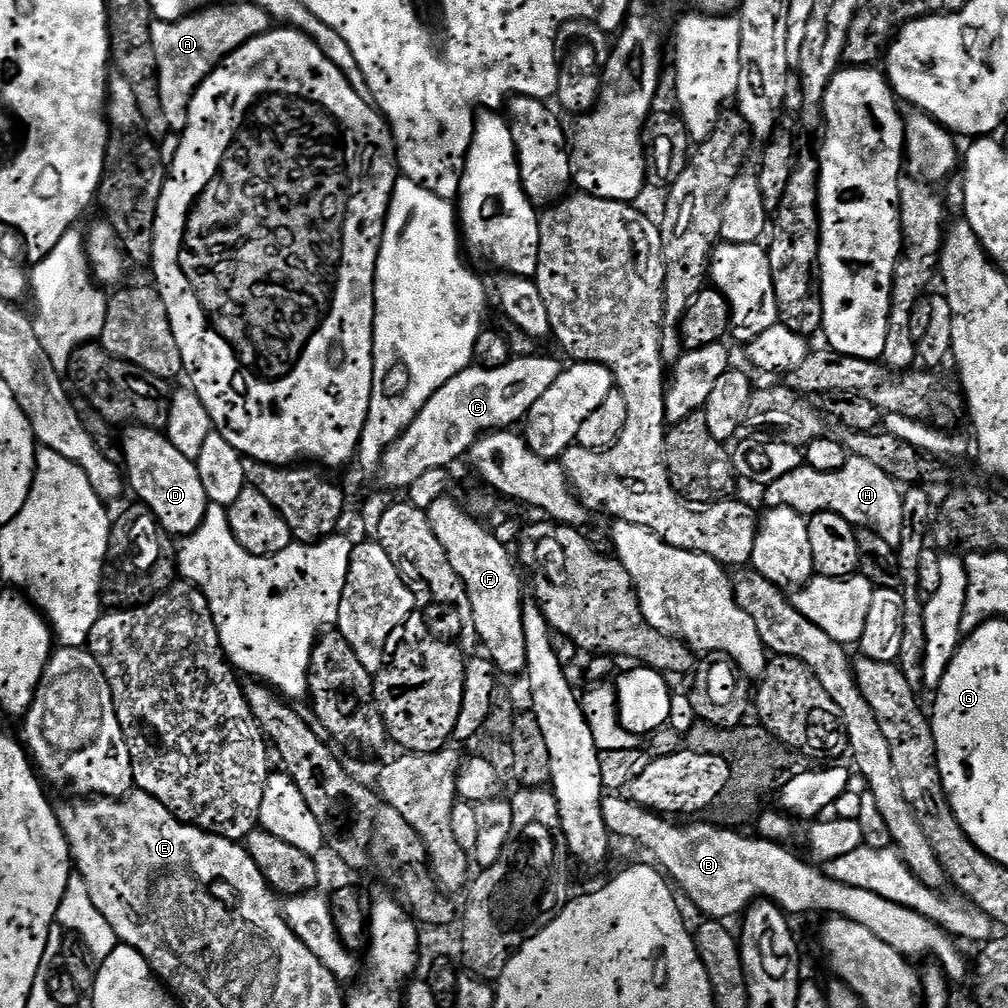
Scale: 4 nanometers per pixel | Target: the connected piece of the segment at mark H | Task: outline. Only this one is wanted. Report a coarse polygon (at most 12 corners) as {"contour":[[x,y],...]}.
{"contour":[[866,458],[799,466],[770,482],[768,508],[833,512],[902,542],[901,485]]}

